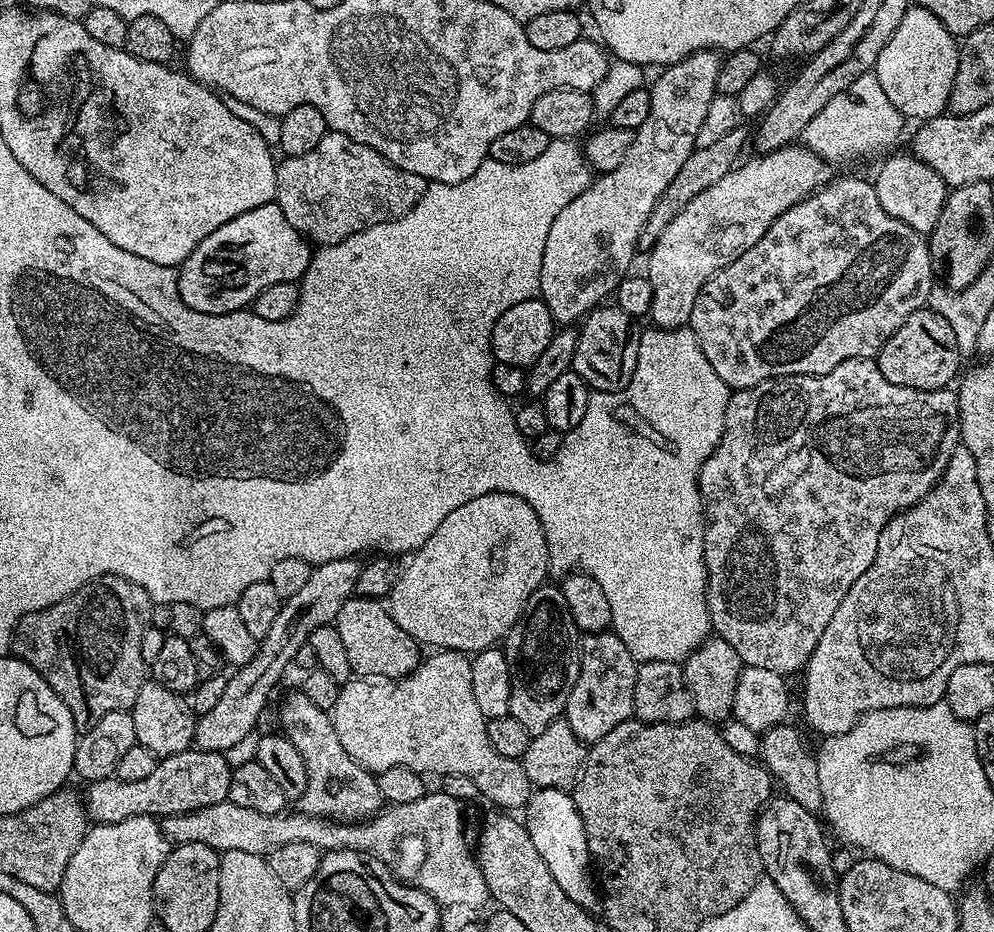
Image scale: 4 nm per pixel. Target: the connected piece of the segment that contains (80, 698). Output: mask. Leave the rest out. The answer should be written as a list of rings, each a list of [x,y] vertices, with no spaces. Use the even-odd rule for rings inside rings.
[[[101,576],[100,579],[93,580],[90,584],[82,585],[77,592],[67,596],[65,600],[51,604],[48,608],[40,607],[36,612],[23,616],[18,622],[10,648],[21,660],[25,660],[31,668],[38,670],[38,674],[42,674],[46,678],[48,685],[60,695],[62,702],[66,702],[77,729],[90,729],[94,726],[94,722],[99,722],[106,714],[127,712],[134,706],[134,698],[138,698],[138,690],[142,690],[146,679],[146,665],[142,658],[142,634],[146,634],[146,630],[152,627],[153,607],[150,594],[146,594],[146,590],[142,590],[142,586],[130,582],[124,576]]]

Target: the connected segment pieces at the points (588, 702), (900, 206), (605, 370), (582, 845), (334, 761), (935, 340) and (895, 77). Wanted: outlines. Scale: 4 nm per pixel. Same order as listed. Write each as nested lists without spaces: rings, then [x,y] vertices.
[[[612,630],[585,635],[582,640],[582,655],[584,661],[580,667],[580,677],[570,694],[566,719],[580,740],[591,746],[597,740],[606,738],[620,724],[633,719],[638,699],[638,661],[626,646],[624,638]]]
[[[914,154],[908,156],[891,155],[890,159],[880,170],[880,177],[874,180],[876,193],[882,206],[894,218],[906,222],[914,230],[925,234],[935,233],[944,204],[948,201],[949,185],[945,184],[943,177],[935,172],[926,162],[922,162]]]
[[[601,306],[588,313],[584,326],[586,332],[581,333],[578,342],[578,356],[582,361],[584,360],[584,369],[582,375],[589,385],[596,392],[625,392],[632,384],[633,378],[636,376],[636,367],[638,366],[638,358],[640,357],[640,338],[642,335],[641,329],[636,329],[637,322],[634,316],[627,313],[621,306]]]
[[[540,788],[535,793],[530,808],[533,808],[532,821],[527,821],[526,827],[550,874],[571,900],[578,902],[583,908],[595,909],[595,904],[596,907],[598,904],[598,892],[596,900],[592,880],[588,877],[588,864],[590,868],[588,834],[580,817],[575,795],[563,788]]]
[[[296,690],[285,698],[280,720],[288,740],[302,749],[304,761],[308,764],[308,788],[302,797],[304,815],[359,822],[375,816],[385,807],[377,777],[350,758],[338,736],[335,719],[314,706],[304,691]]]
[[[916,310],[907,323],[885,342],[878,353],[878,363],[882,374],[886,374],[890,382],[919,392],[936,394],[939,393],[939,388],[957,383],[961,375],[960,356],[962,356],[962,349],[950,322],[933,310],[926,310],[926,312]]]
[[[910,7],[902,18],[901,26],[890,44],[890,49],[882,56],[881,68],[883,68],[880,72],[886,96],[909,121],[927,122],[936,116],[945,115],[946,102],[951,101],[952,98],[952,87],[956,82],[960,58],[960,44],[951,30],[929,8]]]

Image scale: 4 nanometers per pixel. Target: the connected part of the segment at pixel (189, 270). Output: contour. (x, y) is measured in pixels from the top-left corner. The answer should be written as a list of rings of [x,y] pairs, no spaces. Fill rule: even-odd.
[[[263,204],[218,226],[185,258],[176,278],[180,297],[190,310],[202,314],[243,312],[270,286],[299,281],[313,255],[309,241],[286,222],[280,205]]]

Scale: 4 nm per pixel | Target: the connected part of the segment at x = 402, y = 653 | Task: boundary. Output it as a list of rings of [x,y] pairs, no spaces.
[[[353,598],[342,606],[340,617],[334,625],[341,636],[352,671],[360,678],[380,678],[389,676],[389,681],[395,682],[405,676],[411,676],[422,663],[422,645],[415,636],[409,634],[407,628],[395,620],[391,611],[378,600]]]

